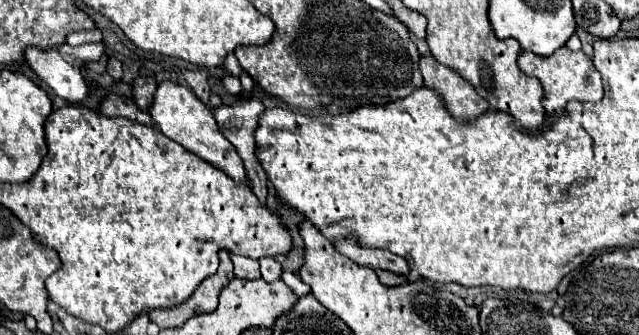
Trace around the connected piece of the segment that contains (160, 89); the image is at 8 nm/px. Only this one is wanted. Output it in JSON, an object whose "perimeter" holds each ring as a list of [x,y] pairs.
{"perimeter":[[[165,80],[157,86],[153,104],[149,108],[149,114],[155,122],[155,126],[171,140],[179,142],[181,146],[185,146],[189,152],[197,154],[199,158],[211,162],[213,166],[221,168],[227,176],[231,176],[235,182],[243,182],[247,178],[247,172],[243,168],[243,160],[239,158],[237,150],[233,148],[233,144],[219,132],[217,122],[211,114],[211,110],[195,96],[195,92],[179,82],[171,82]]]}

